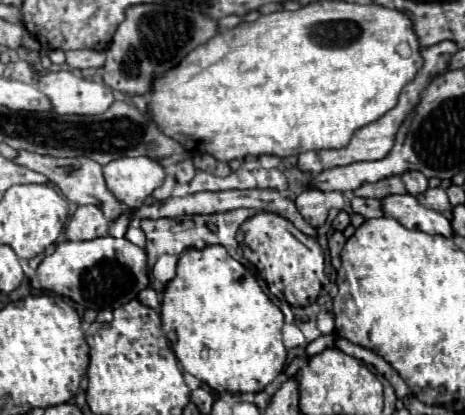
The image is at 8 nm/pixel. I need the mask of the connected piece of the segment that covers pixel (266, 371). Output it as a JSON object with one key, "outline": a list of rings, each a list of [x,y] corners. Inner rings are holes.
{"outline":[[[222,245],[206,249],[188,249],[178,261],[176,277],[166,285],[162,299],[162,317],[172,319],[176,331],[174,353],[186,373],[200,377],[212,391],[228,391],[234,395],[260,393],[270,385],[286,365],[286,347],[282,343],[282,311],[260,289],[256,277],[228,255]]]}

